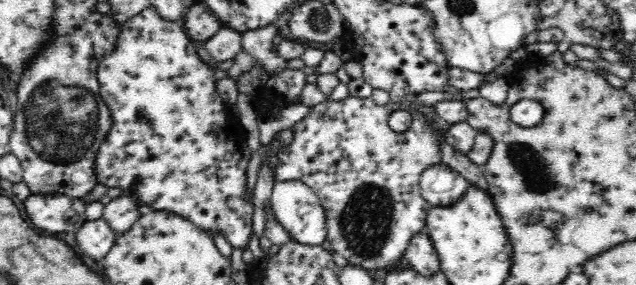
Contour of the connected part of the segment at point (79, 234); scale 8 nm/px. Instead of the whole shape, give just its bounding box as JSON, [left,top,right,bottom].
[74,217,118,263]

